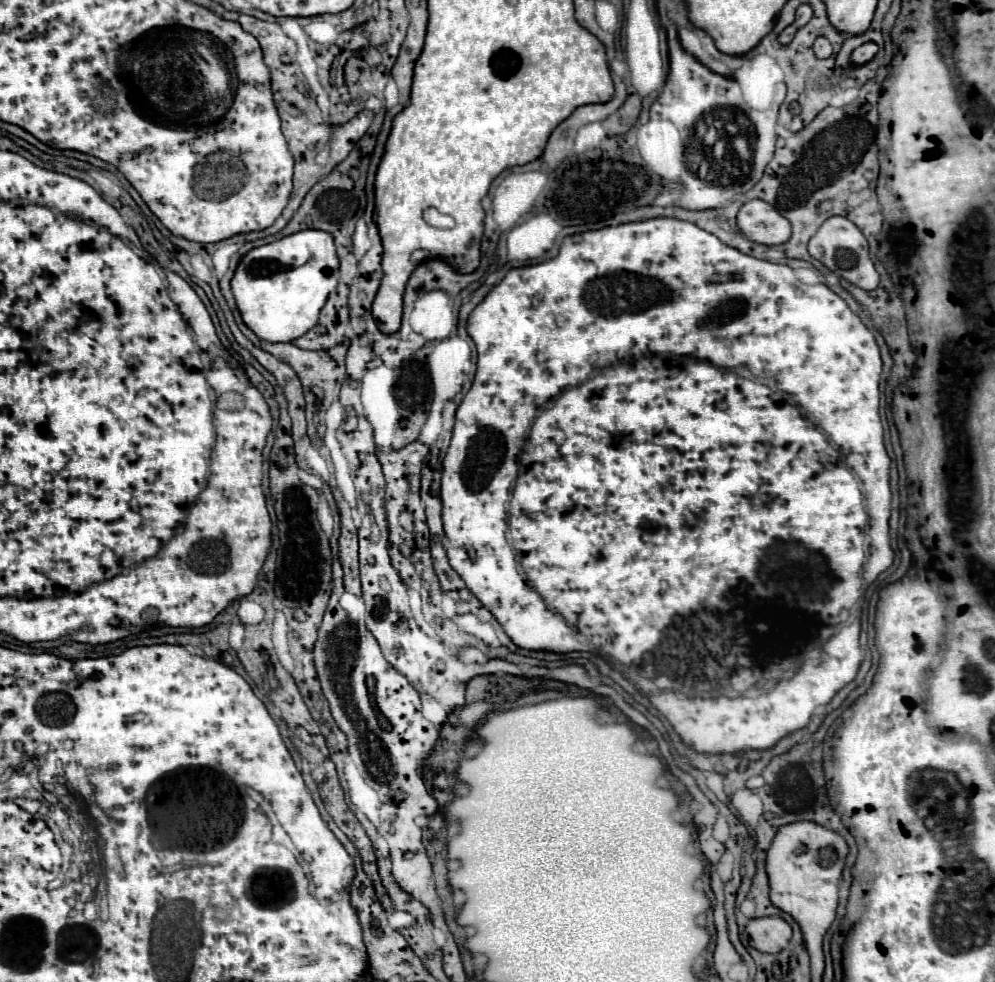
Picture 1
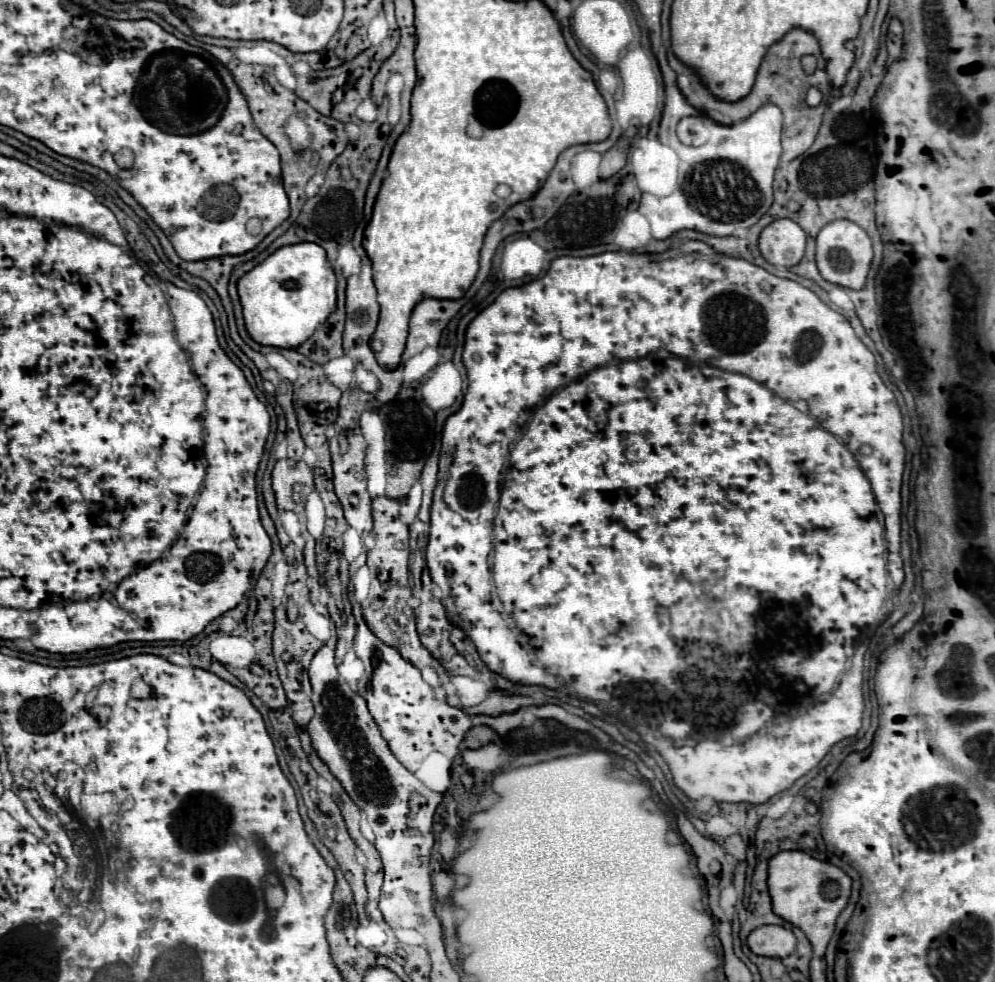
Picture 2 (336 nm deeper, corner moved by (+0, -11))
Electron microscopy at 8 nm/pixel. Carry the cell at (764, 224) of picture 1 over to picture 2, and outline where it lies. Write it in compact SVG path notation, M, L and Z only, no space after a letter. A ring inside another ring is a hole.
M776 219L760 235L760 253L776 267L794 267L806 249L806 235L792 219Z

